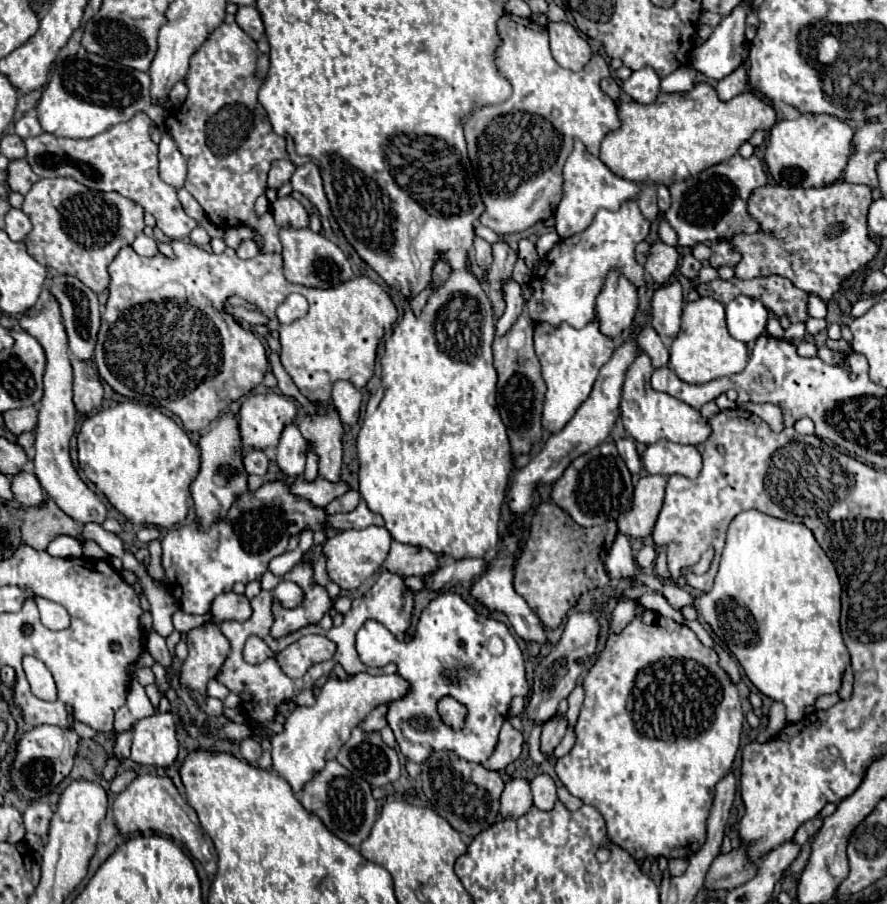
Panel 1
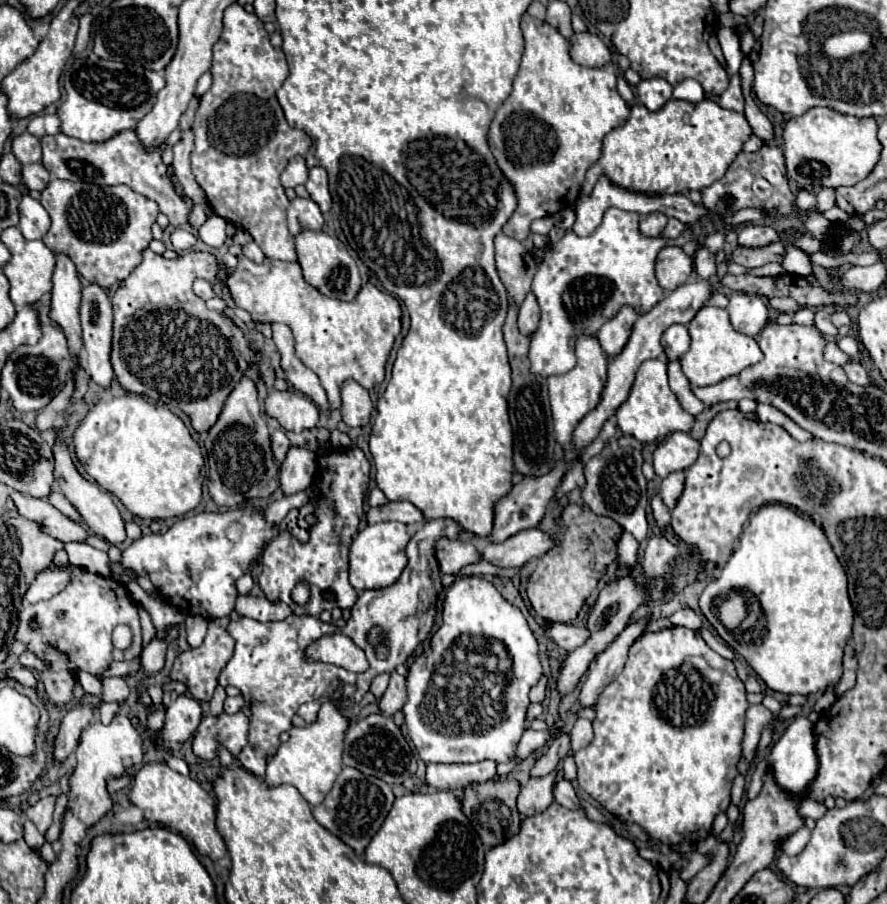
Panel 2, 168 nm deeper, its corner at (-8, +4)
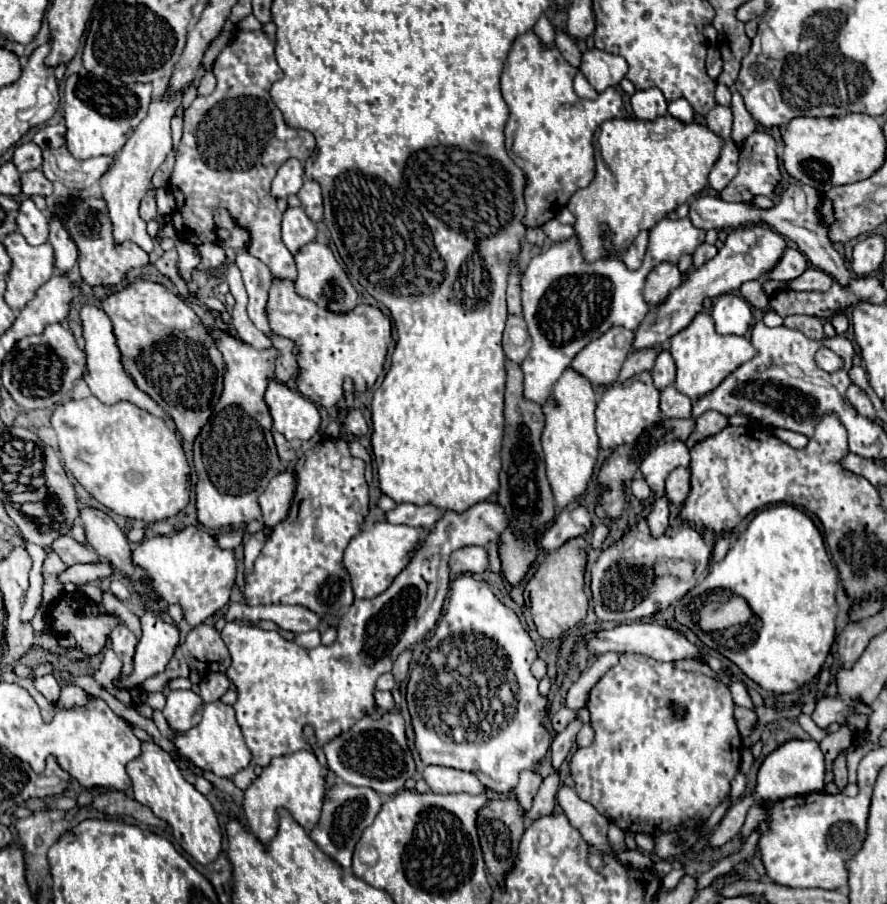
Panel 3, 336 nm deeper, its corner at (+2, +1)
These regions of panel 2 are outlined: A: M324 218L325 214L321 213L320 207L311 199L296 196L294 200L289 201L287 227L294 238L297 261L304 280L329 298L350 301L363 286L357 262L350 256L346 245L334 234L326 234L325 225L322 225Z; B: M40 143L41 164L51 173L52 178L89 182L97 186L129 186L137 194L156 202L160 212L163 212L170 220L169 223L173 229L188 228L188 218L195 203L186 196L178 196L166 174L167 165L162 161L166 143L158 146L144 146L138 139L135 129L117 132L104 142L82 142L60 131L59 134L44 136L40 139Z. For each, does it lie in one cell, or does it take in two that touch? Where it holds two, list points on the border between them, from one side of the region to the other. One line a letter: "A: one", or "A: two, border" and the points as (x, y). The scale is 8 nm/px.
A: two, border (323, 229), (302, 229), (293, 235)
B: one

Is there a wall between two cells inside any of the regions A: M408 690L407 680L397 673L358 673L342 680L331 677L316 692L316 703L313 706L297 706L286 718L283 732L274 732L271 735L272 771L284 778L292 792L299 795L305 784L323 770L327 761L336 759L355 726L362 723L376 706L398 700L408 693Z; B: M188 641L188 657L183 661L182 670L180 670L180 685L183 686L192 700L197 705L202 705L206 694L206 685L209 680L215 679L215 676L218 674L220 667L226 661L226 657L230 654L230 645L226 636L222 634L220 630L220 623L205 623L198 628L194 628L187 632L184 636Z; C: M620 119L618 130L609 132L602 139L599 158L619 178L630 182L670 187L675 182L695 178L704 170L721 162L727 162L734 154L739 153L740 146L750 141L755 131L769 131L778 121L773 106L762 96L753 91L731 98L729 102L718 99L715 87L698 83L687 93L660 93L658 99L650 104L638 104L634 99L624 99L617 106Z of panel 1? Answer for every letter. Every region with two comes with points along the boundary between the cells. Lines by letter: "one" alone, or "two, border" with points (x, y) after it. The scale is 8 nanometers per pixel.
A: one
B: one
C: one

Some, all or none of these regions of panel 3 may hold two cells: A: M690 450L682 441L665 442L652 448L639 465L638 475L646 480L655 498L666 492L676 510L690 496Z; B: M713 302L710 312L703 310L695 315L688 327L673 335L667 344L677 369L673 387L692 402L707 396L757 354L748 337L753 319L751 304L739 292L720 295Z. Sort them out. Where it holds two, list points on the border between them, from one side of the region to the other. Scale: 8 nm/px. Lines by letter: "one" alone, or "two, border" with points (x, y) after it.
A: two, border (688, 468), (686, 466), (676, 467), (666, 477), (664, 482), (665, 491)
B: two, border (709, 312), (708, 314), (713, 321), (714, 329), (718, 333), (747, 335)

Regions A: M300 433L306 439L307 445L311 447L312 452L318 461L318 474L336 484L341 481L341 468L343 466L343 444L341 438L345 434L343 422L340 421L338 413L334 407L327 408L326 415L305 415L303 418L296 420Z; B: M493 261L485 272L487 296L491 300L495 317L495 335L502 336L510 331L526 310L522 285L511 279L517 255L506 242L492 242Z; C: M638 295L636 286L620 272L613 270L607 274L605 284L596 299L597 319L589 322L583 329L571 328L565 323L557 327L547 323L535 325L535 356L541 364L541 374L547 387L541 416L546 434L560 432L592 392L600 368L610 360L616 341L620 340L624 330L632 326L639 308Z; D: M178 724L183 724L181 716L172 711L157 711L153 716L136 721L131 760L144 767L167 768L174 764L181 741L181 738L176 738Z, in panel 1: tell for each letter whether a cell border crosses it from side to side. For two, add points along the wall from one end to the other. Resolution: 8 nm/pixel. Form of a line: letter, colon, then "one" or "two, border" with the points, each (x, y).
A: one
B: two, border (510, 278), (502, 287), (504, 309), (501, 315), (495, 319)
C: two, border (597, 318), (599, 330), (616, 340)
D: one

